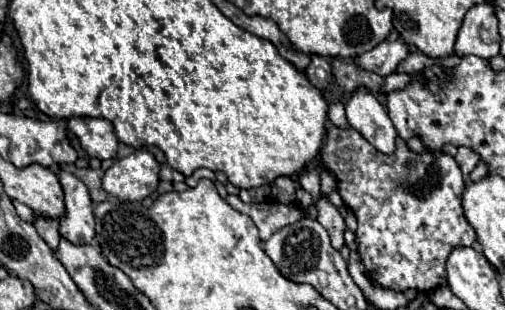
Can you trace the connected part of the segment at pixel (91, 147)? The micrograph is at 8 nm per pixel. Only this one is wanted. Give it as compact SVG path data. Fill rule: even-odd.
M71 117L67 119L67 129L79 139L83 151L89 157L113 159L117 157L117 137L107 119L93 117Z

